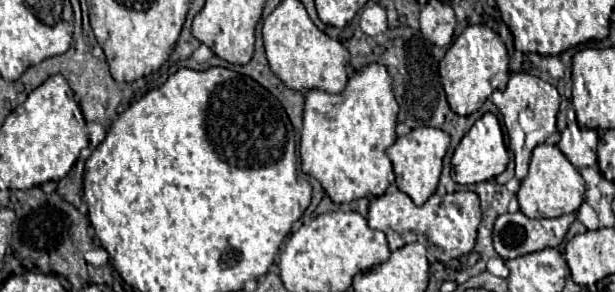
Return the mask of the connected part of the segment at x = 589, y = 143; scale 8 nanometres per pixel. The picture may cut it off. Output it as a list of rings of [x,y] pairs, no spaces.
[[[572,122],[561,132],[557,146],[575,168],[585,168],[597,162],[597,140],[595,130],[582,130],[577,122]]]

